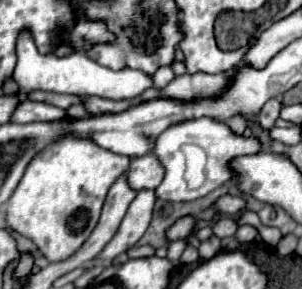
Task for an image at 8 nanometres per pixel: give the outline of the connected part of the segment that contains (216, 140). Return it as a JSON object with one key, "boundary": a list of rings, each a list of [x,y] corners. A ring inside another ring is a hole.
{"boundary":[[[207,116],[173,124],[155,138],[155,144],[151,148],[151,154],[155,154],[161,166],[165,168],[163,182],[155,188],[155,194],[157,198],[169,200],[169,202],[189,202],[189,200],[203,198],[211,190],[219,188],[221,184],[229,182],[229,178],[233,178],[231,170],[227,168],[227,162],[231,158],[243,156],[243,154],[255,154],[255,152],[259,152],[259,142],[253,136],[249,138],[237,136],[223,122],[209,120]],[[187,146],[195,146],[203,150],[205,154],[203,164],[195,164],[195,156],[185,156],[183,150],[187,150]]]}

